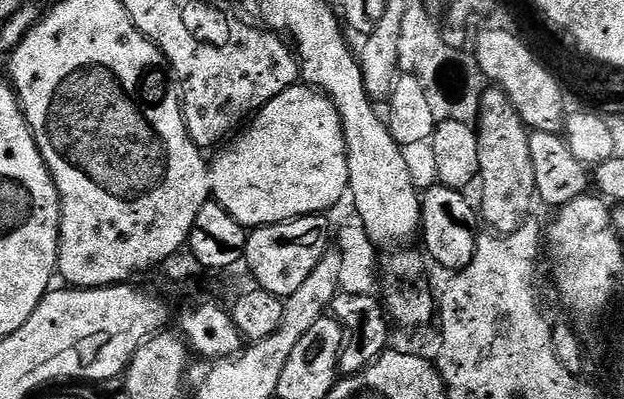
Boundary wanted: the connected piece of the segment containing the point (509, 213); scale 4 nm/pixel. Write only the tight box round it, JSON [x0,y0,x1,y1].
[476,87,537,235]

